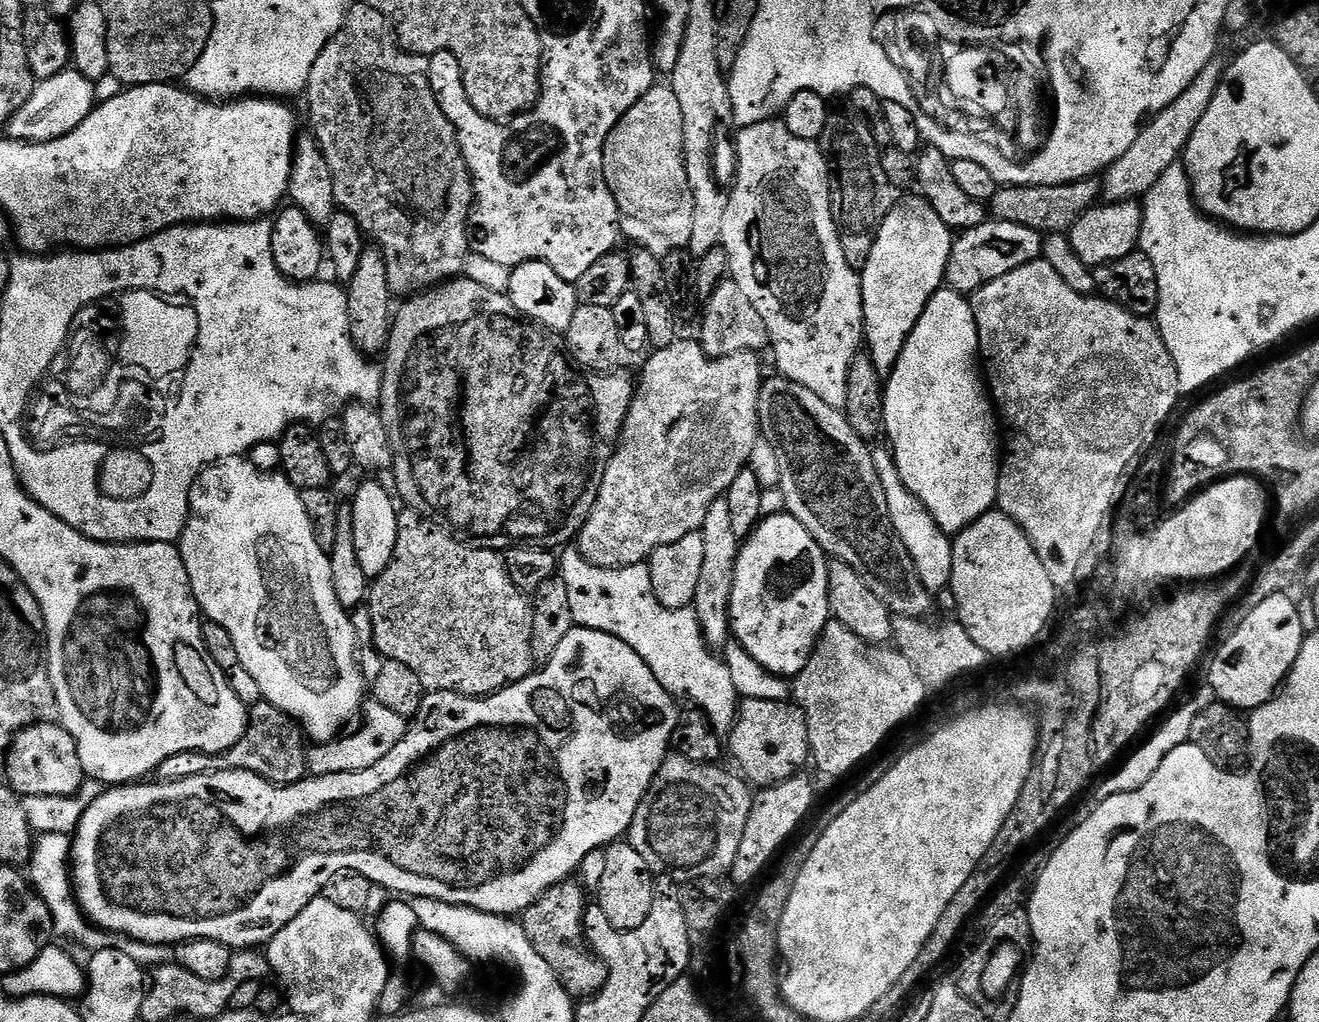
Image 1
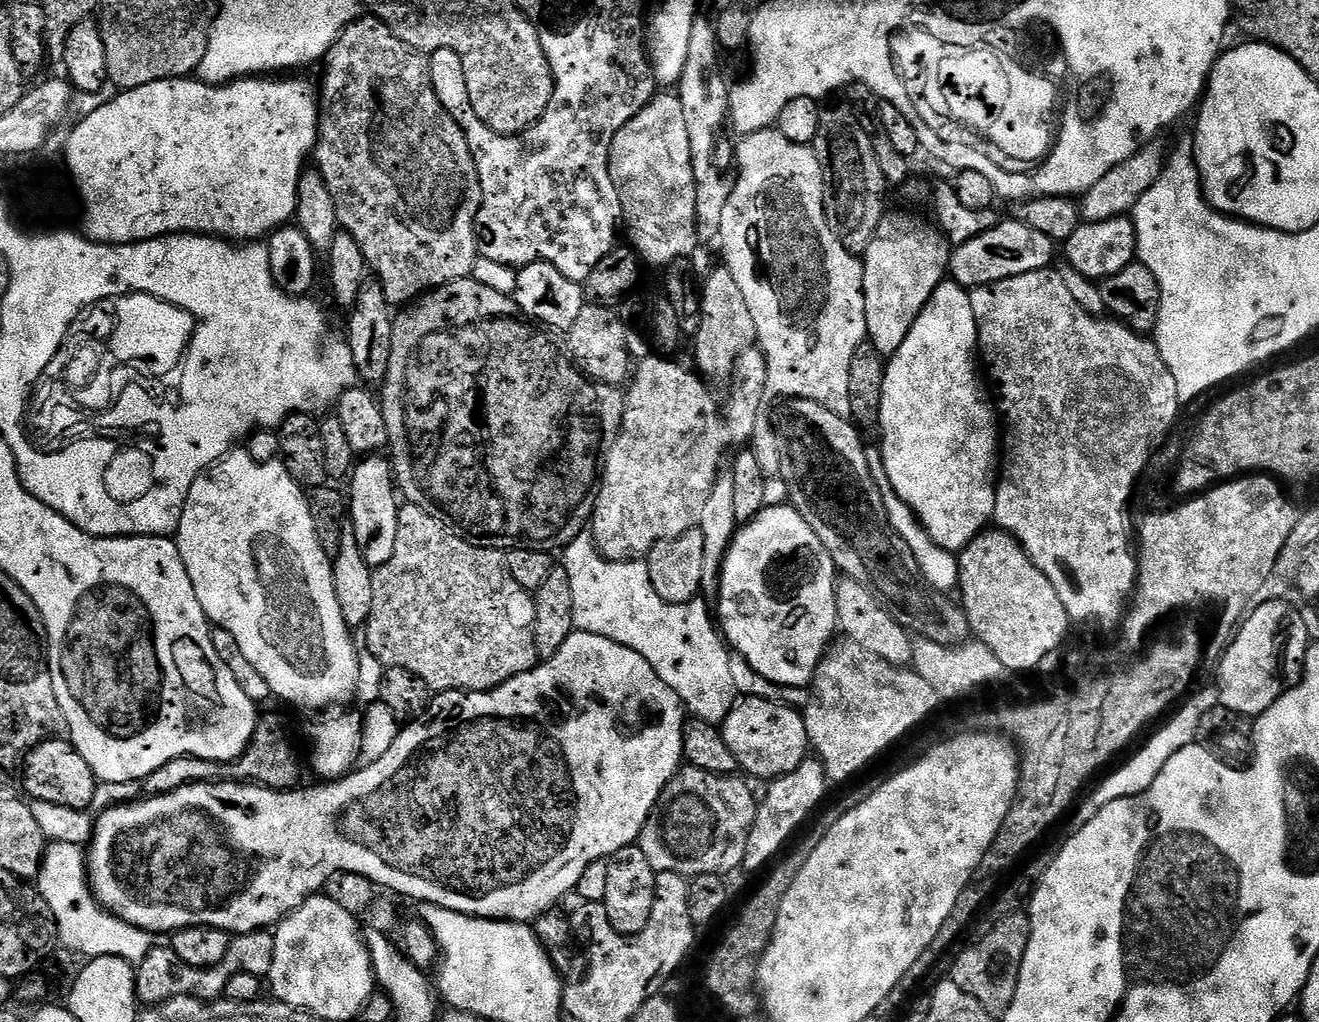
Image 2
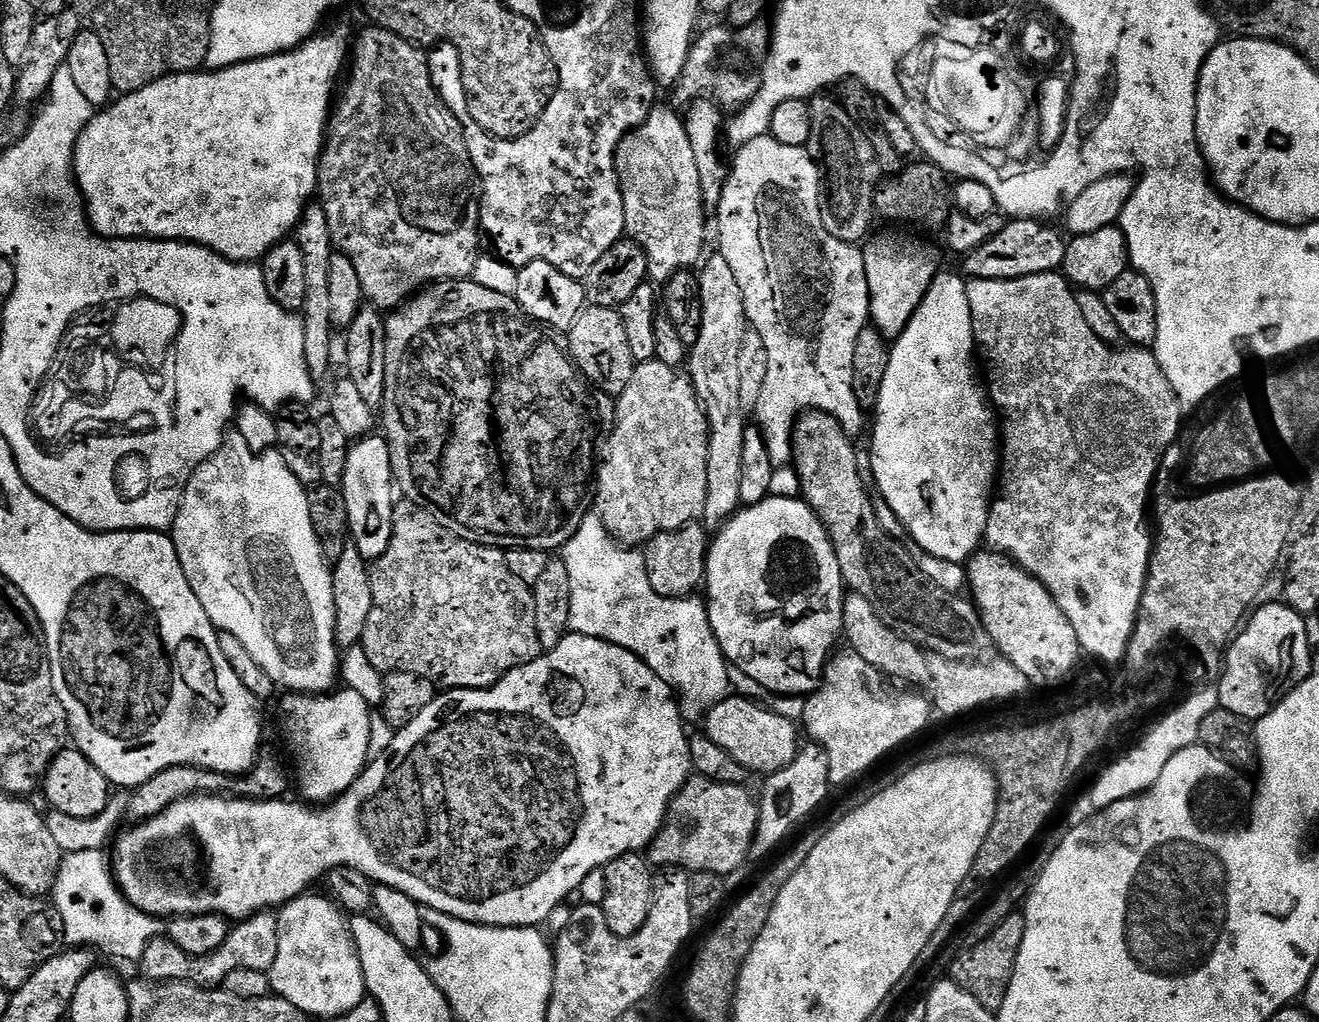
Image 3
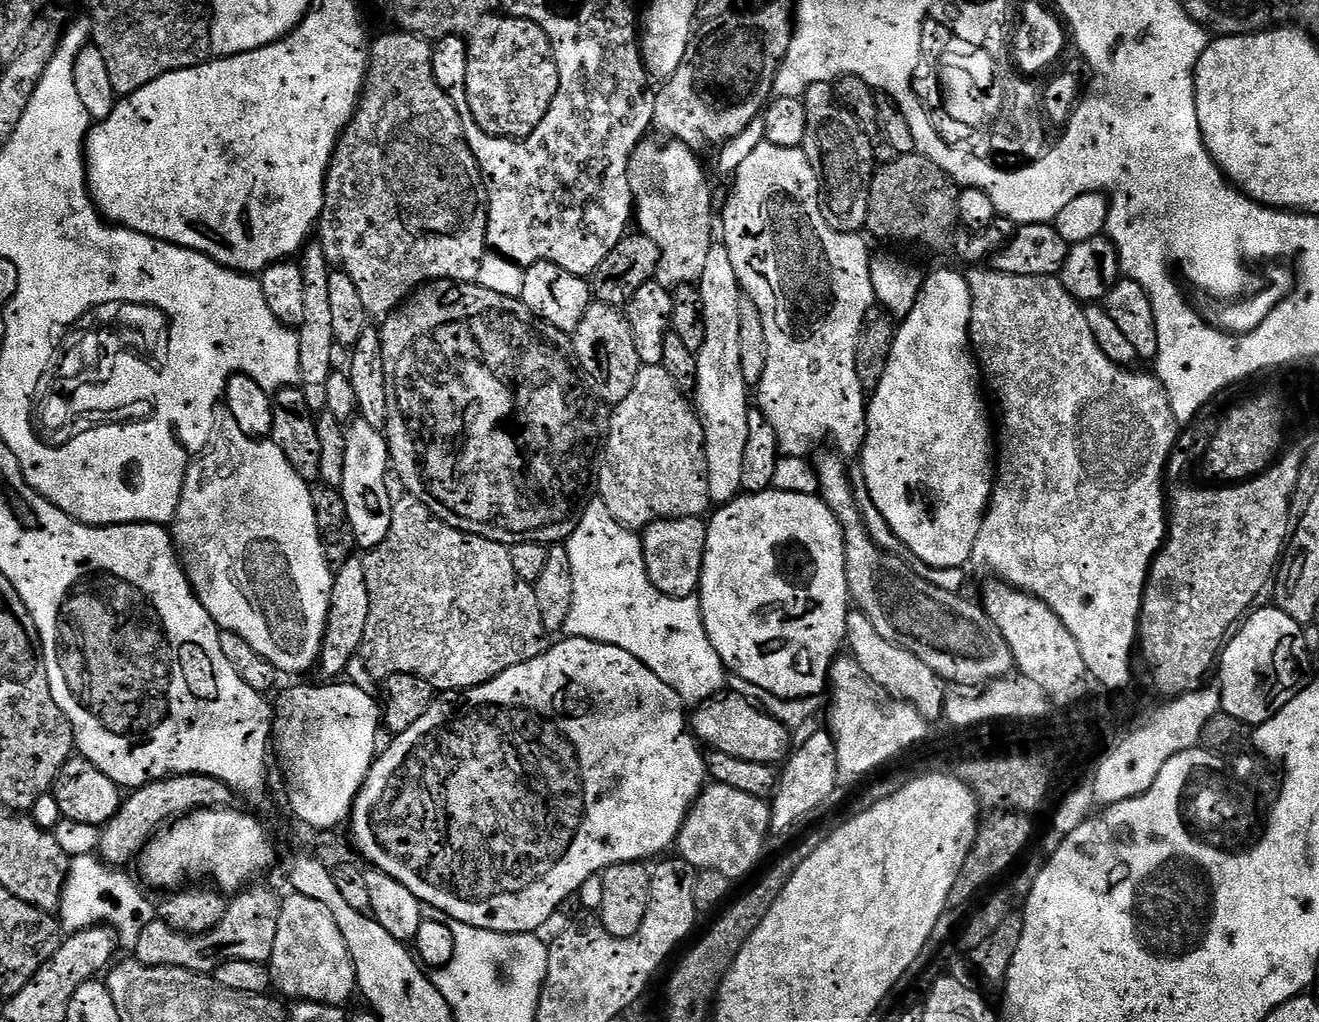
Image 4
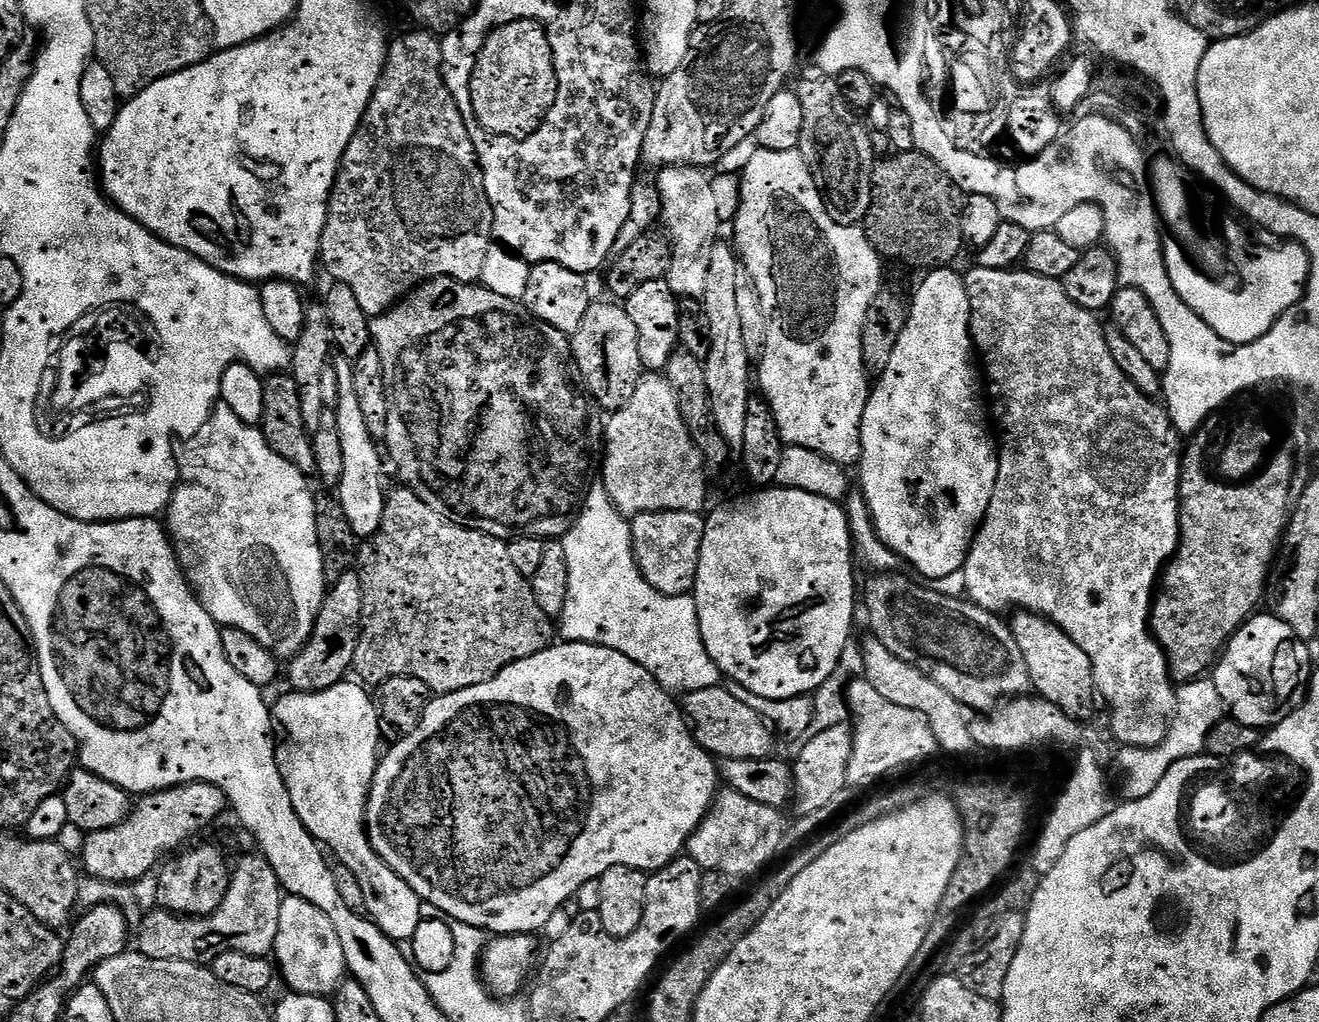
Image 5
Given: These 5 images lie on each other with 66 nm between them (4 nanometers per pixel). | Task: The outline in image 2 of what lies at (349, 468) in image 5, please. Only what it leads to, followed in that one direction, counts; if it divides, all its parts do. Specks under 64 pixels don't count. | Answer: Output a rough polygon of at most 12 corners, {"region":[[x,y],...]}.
{"region":[[380,454],[350,473],[350,523],[374,570],[390,562],[400,513]]}

